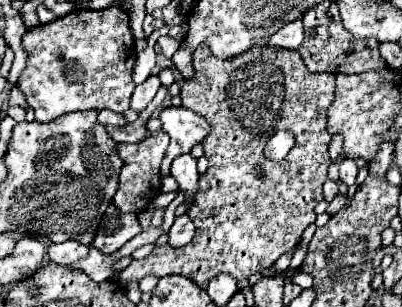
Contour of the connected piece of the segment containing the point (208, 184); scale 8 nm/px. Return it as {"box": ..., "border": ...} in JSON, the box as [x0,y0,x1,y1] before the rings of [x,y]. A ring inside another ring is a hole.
{"box":[120,44,334,289],"border":[[[203,44],[194,51],[194,79],[182,83],[182,105],[206,117],[212,125],[210,135],[204,139],[204,155],[210,161],[206,175],[200,177],[200,189],[194,195],[192,205],[188,207],[188,217],[196,225],[194,239],[184,247],[162,245],[156,247],[146,259],[132,261],[124,271],[120,271],[120,283],[128,283],[132,279],[142,279],[146,275],[184,275],[198,283],[198,287],[206,289],[210,279],[218,273],[228,273],[234,279],[248,279],[254,273],[260,273],[274,265],[274,261],[296,247],[304,229],[314,223],[316,213],[314,207],[322,201],[322,185],[328,177],[328,143],[330,133],[326,131],[326,109],[334,97],[334,79],[332,73],[310,73],[302,63],[298,51],[260,47],[252,49],[252,53],[242,53],[234,59],[218,59]],[[280,129],[292,131],[296,137],[296,145],[290,149],[286,159],[270,161],[264,157],[266,141]],[[262,165],[266,177],[260,179],[256,167]]]}

